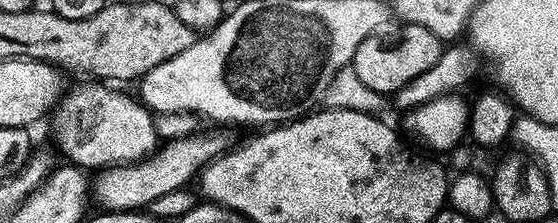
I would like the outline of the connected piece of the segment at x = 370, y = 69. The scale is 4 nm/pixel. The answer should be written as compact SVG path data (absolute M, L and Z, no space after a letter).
M414 23L402 24L395 29L392 25L376 31L360 42L351 64L356 75L370 90L389 93L418 76L423 69L430 67L437 55L436 39L425 26Z

